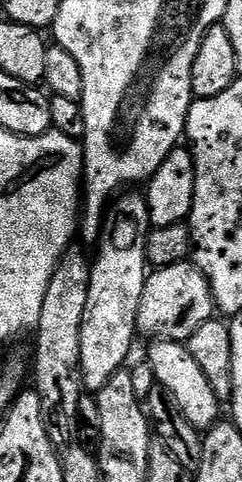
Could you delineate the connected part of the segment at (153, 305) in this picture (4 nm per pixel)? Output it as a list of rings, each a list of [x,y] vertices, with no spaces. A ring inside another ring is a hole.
[[[192,260],[153,269],[146,276],[137,316],[137,332],[142,338],[185,343],[195,331],[199,331],[199,327],[203,327],[203,323],[214,320],[214,317],[213,292],[203,271],[199,271]]]

